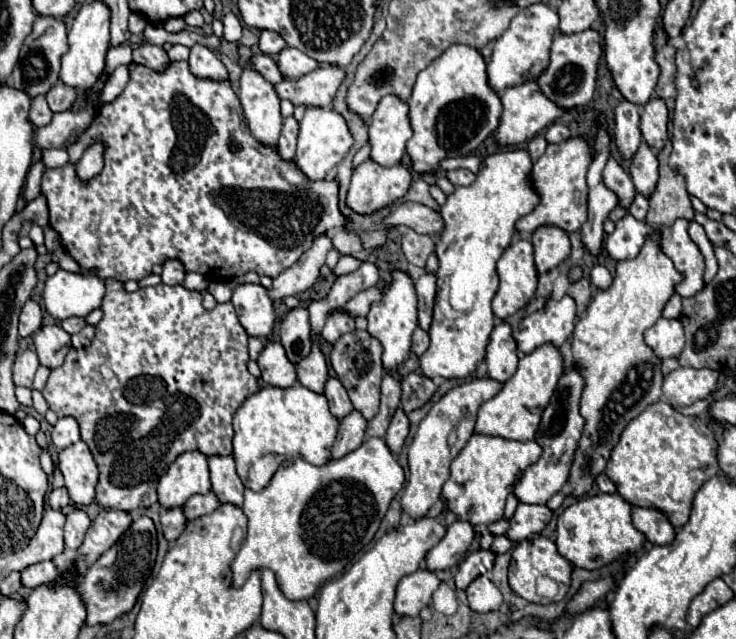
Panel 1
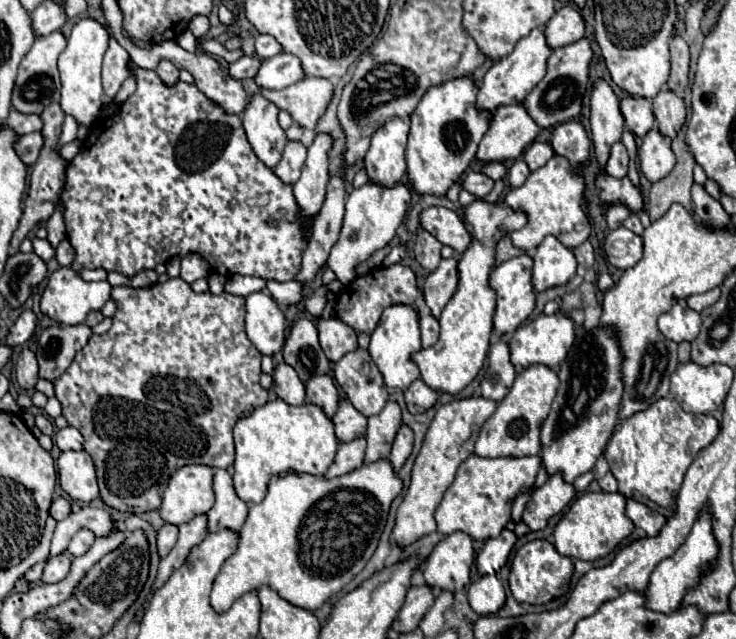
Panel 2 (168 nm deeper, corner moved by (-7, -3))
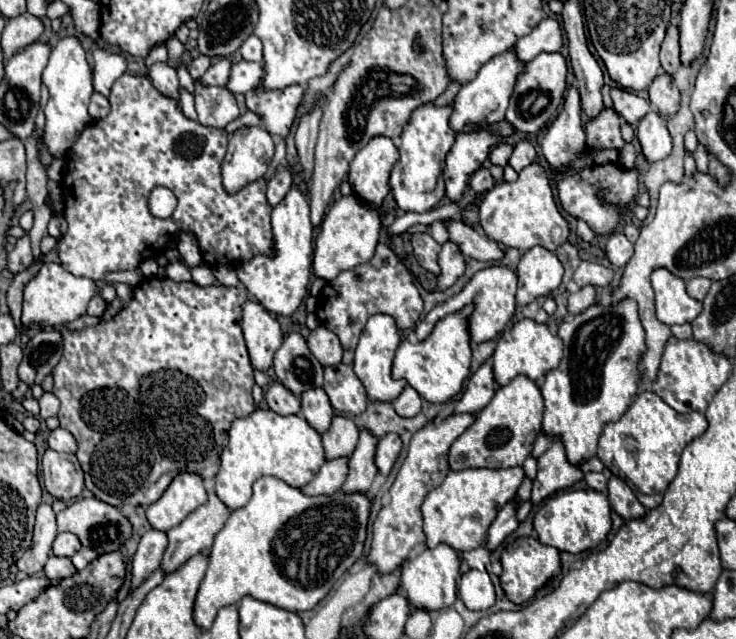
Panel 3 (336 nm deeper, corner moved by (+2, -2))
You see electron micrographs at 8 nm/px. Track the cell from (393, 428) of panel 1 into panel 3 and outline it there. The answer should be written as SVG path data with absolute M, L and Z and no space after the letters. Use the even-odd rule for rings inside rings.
M389 432L385 436L379 438L379 444L377 444L377 452L375 452L375 464L379 468L381 474L389 474L397 456L401 452L401 438L399 434L395 432Z

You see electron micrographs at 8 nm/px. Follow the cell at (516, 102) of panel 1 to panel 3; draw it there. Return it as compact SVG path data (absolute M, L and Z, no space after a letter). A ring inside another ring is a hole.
M501 120L497 122L497 126L481 126L481 130L473 130L473 134L457 134L443 172L449 200L455 202L463 196L469 176L477 172L481 164L489 158L491 148L501 144L513 132L513 126Z

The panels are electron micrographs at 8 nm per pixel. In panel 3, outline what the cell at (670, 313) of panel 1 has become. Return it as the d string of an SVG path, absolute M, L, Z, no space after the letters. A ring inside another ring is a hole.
M693 278L687 282L687 290L689 290L689 296L695 298L695 300L703 300L705 294L709 292L709 286L711 286L711 280L707 278Z

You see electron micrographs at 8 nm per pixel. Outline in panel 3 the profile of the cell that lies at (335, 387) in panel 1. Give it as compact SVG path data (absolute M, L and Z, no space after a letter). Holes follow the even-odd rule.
M335 416L329 430L323 434L323 446L327 458L351 456L359 438L359 428L347 416Z

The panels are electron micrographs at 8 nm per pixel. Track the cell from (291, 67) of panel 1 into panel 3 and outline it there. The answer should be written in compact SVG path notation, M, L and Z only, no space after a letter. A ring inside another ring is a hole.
M239 60L231 68L231 78L227 88L233 94L247 94L249 90L257 88L257 82L261 82L261 62Z

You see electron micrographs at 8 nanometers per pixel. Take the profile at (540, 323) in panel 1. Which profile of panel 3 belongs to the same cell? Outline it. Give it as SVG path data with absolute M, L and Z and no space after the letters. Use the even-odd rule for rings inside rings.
M523 318L513 324L513 328L505 330L501 338L497 340L497 348L493 352L493 372L495 372L495 382L505 386L509 384L515 376L525 374L531 380L537 380L545 376L549 370L553 370L563 354L563 342L557 334L549 330L547 324L539 324L535 320Z

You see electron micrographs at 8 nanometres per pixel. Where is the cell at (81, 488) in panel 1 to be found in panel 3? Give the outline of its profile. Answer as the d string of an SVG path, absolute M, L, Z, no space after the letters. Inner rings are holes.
M45 450L43 454L43 484L45 490L57 500L73 500L83 492L83 470L75 454L61 454Z

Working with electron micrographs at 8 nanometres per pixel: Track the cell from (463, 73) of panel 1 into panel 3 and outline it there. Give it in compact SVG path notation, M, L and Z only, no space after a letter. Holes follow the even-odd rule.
M427 102L413 110L405 130L401 132L399 144L399 160L391 170L391 192L401 210L411 212L427 212L435 208L445 196L443 188L443 166L445 154L453 148L457 132L449 126L449 114L453 114L453 106L435 106Z

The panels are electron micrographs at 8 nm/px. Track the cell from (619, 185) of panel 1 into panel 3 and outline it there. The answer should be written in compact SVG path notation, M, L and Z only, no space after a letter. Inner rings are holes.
M603 110L597 118L589 120L585 126L587 134L587 146L591 150L619 150L623 148L621 130L619 130L621 118L613 110Z

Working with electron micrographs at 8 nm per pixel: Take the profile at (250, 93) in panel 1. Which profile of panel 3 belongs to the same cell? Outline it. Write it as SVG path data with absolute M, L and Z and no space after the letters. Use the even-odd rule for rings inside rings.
M243 126L235 130L229 138L227 156L221 164L225 190L237 192L245 184L263 178L273 152L273 138L263 126Z

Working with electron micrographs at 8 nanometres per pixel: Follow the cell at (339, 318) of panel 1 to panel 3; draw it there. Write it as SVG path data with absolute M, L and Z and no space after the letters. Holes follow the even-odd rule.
M319 326L315 328L309 338L307 338L309 350L315 354L315 358L323 364L323 366L335 366L341 362L343 358L343 348L341 342L337 338L337 334L333 334L329 328Z

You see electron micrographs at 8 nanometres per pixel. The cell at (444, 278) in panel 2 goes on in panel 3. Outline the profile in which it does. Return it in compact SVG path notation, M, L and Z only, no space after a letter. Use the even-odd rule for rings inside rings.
M445 242L441 252L439 252L439 266L441 272L437 274L437 286L435 292L447 290L455 284L455 280L463 274L465 270L465 260L463 254L459 252L459 248L453 242Z

